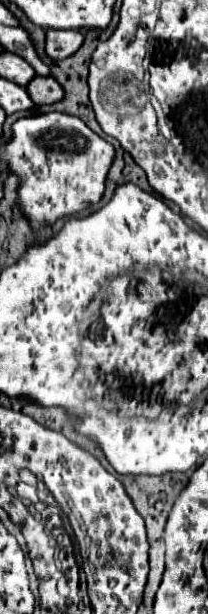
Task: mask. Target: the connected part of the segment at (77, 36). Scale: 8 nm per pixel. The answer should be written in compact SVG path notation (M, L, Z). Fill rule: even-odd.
M47 29L45 53L51 59L65 59L73 55L83 43L83 33L77 29Z

